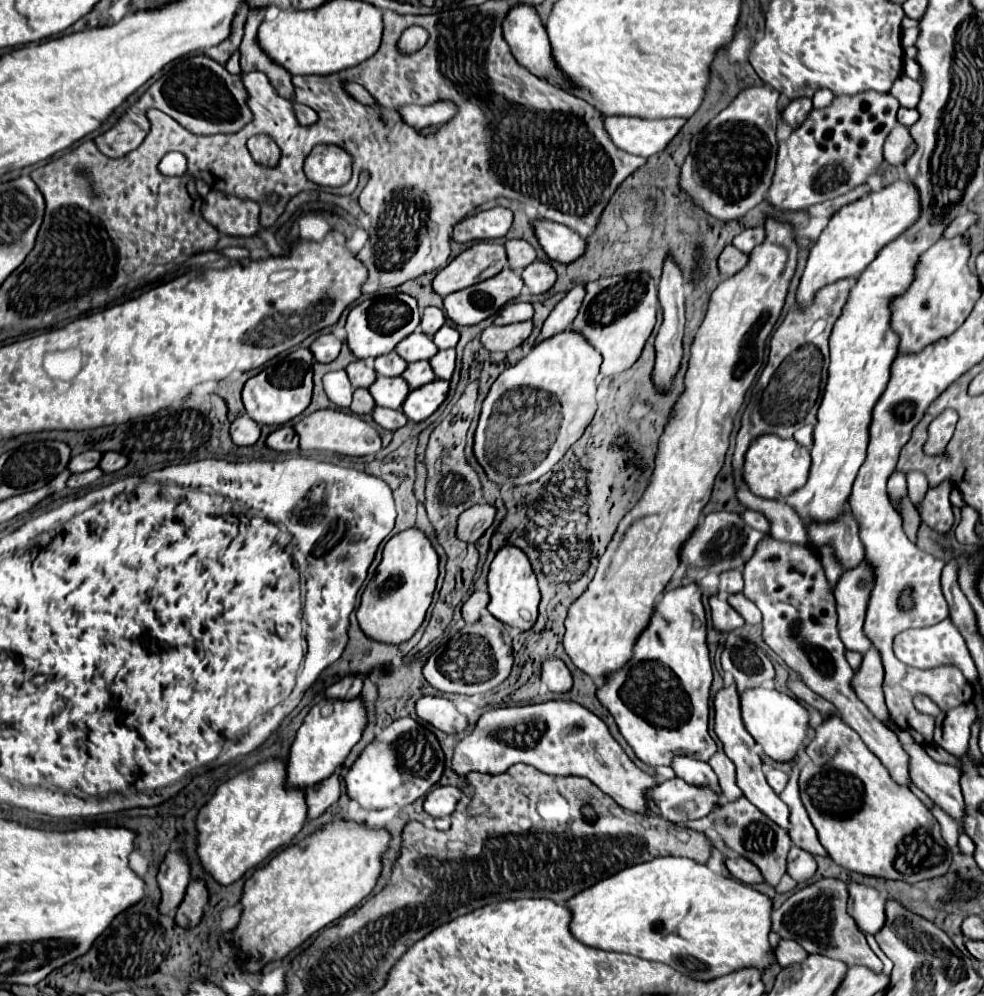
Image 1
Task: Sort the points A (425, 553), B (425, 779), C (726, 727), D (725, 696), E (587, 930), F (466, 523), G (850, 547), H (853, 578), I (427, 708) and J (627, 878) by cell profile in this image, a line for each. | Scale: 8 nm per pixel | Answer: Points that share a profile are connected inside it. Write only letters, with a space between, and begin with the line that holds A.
A
B
C D
E J
F
G
H
I

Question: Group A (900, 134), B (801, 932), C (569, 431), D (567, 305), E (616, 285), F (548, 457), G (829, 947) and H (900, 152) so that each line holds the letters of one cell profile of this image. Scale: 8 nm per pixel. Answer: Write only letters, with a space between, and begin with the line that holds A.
A H
B G
C F
D
E

